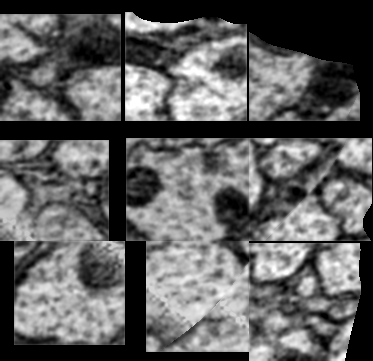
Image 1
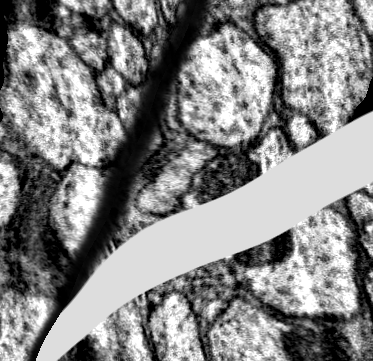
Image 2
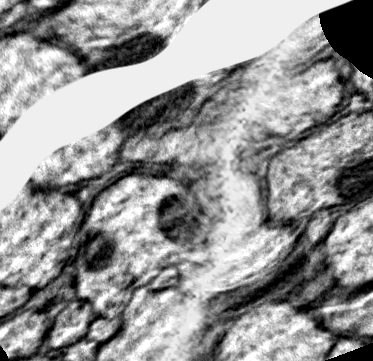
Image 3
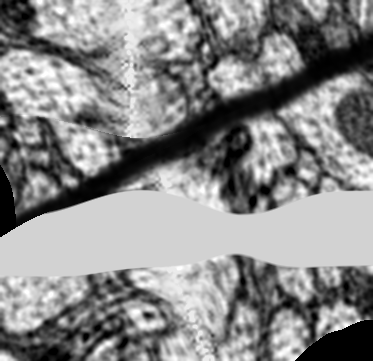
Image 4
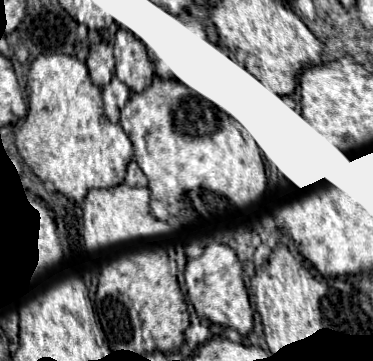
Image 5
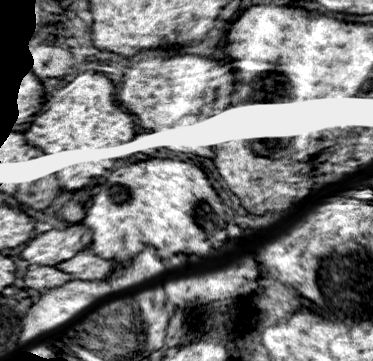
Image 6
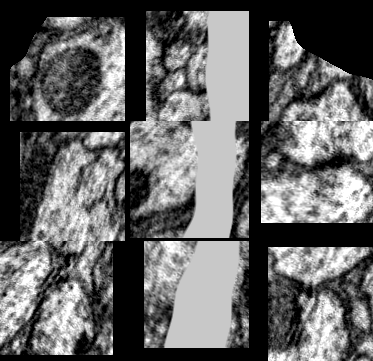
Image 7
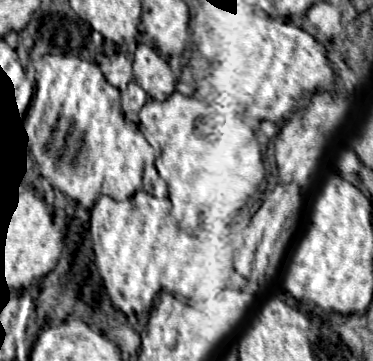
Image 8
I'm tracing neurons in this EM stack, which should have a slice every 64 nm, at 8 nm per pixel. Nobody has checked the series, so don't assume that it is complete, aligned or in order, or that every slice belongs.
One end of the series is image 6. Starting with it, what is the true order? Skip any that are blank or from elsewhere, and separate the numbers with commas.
6, 4, 7, 8, 1, 3, 2, 5

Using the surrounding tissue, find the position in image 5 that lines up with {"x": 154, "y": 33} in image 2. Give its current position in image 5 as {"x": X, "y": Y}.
{"x": 186, "y": 10}

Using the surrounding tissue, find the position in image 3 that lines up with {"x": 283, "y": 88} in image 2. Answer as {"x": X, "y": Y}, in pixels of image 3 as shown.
{"x": 6, "y": 24}

